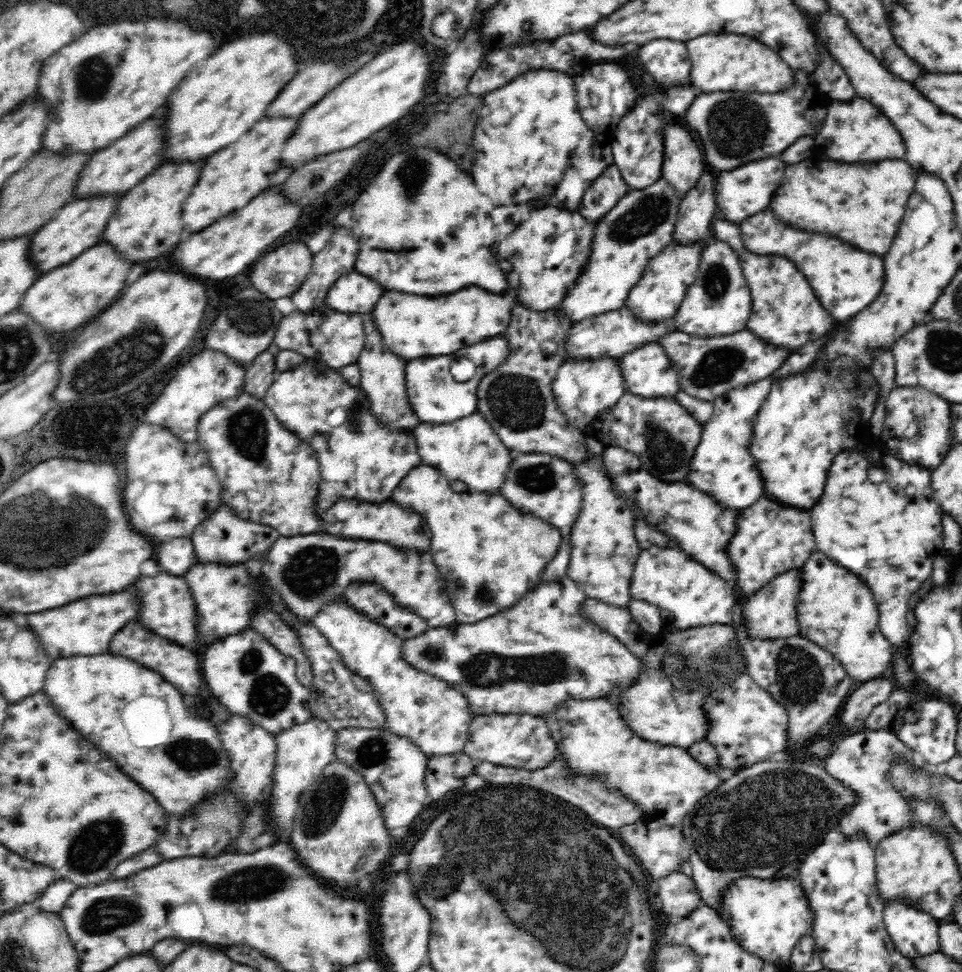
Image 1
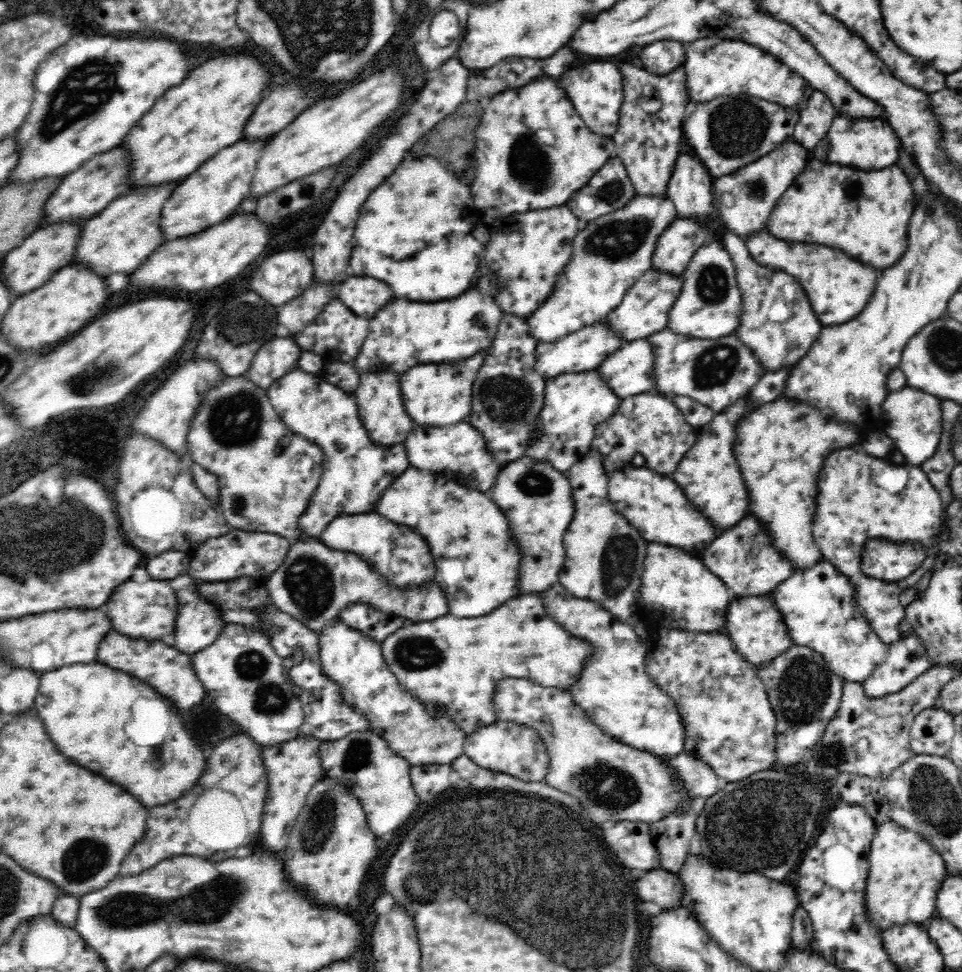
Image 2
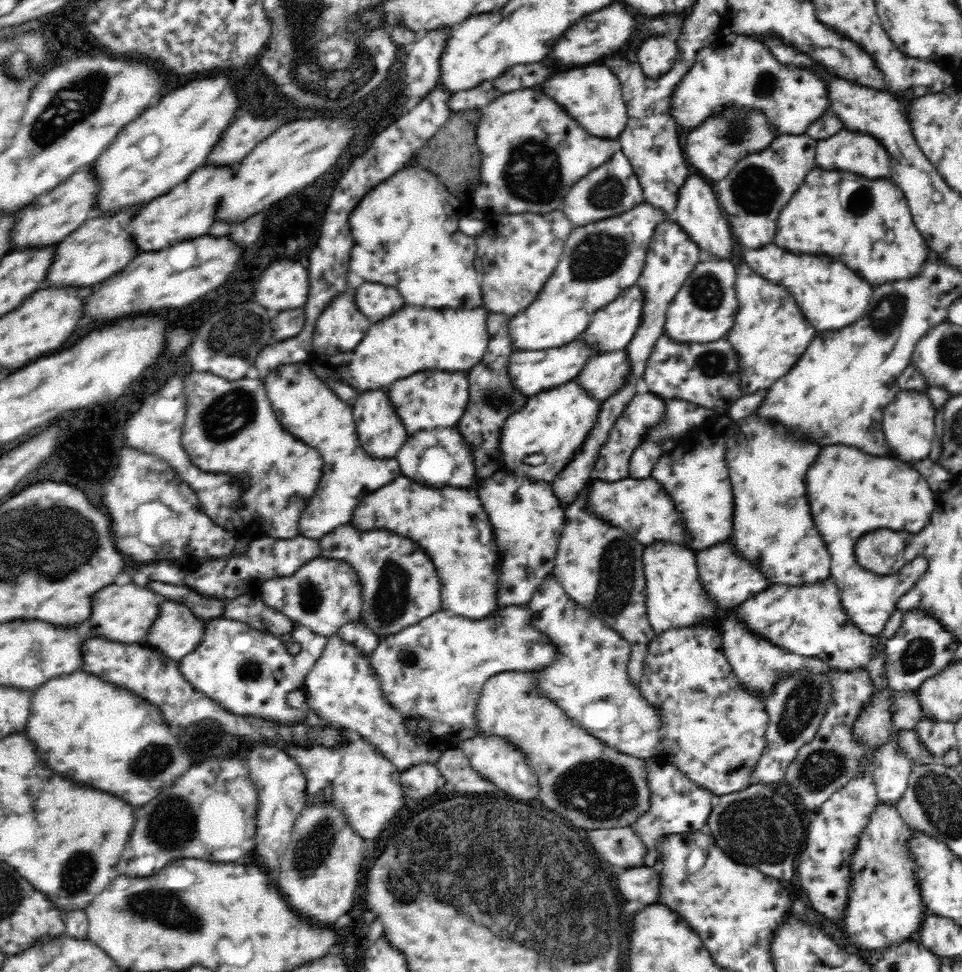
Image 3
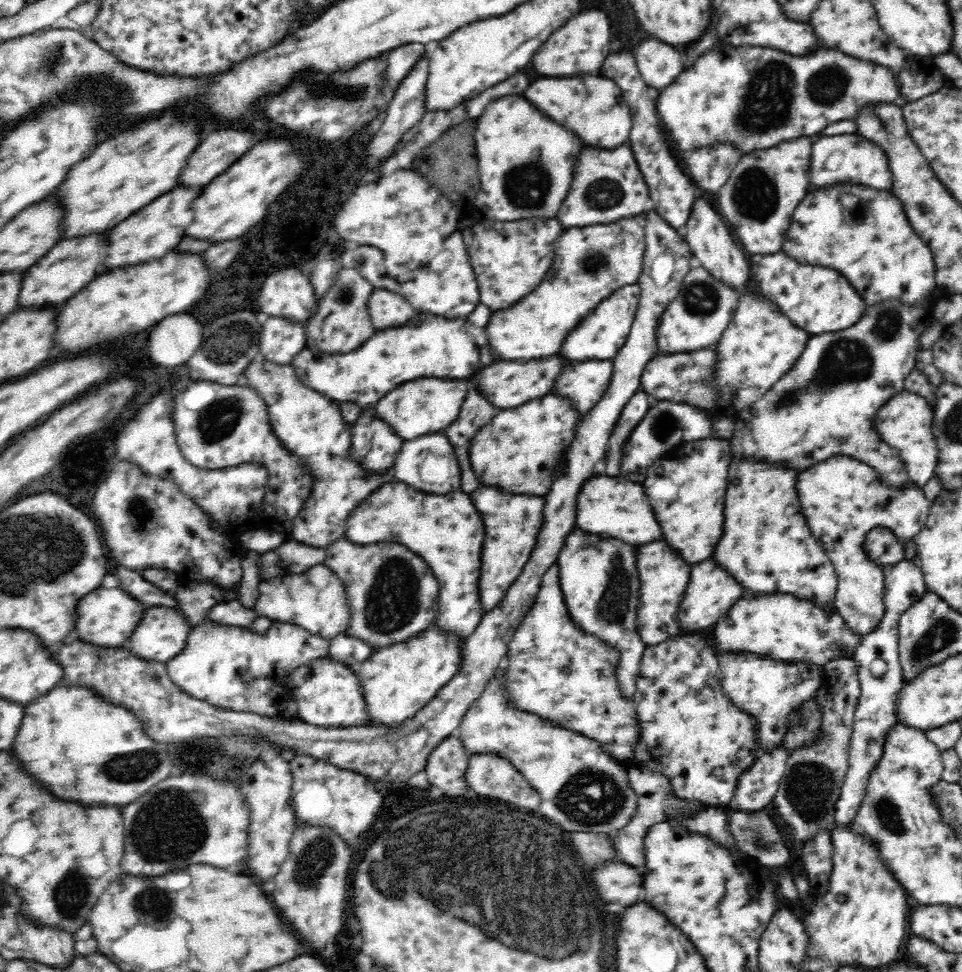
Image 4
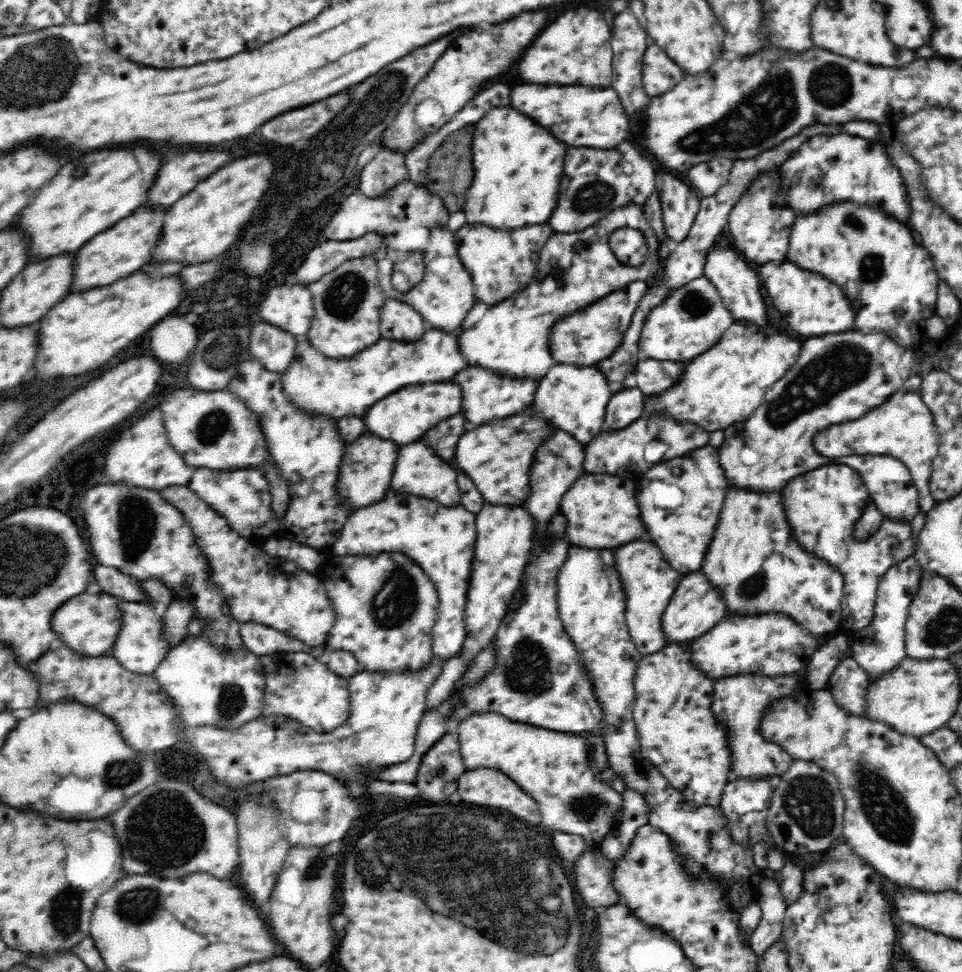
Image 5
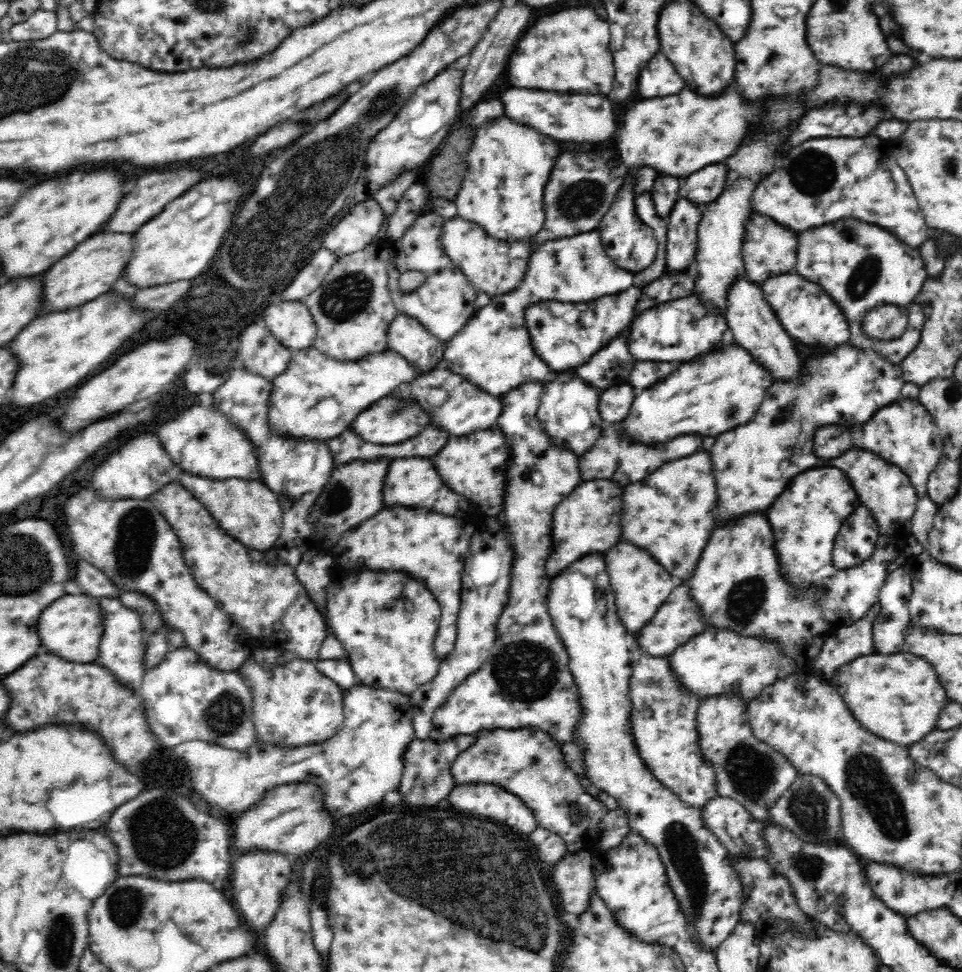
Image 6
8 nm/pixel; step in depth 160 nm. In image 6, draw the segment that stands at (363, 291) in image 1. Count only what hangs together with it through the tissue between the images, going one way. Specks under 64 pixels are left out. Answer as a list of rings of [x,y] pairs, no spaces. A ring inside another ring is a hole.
[[[397,312],[387,328],[387,348],[406,357],[420,369],[436,368],[442,359],[444,341],[436,338],[418,319]]]

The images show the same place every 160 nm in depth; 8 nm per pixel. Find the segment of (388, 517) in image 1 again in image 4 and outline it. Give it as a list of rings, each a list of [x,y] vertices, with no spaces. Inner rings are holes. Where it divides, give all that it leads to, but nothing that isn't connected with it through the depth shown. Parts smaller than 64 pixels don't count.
[[[339,536],[335,541],[324,547],[325,558],[323,564],[339,575],[347,586],[348,601],[351,602],[352,618],[348,624],[346,634],[358,636],[372,645],[372,650],[388,646],[395,642],[402,642],[410,636],[420,634],[436,621],[438,616],[440,583],[428,564],[414,554],[408,546],[394,541],[378,541],[365,545],[356,544]]]

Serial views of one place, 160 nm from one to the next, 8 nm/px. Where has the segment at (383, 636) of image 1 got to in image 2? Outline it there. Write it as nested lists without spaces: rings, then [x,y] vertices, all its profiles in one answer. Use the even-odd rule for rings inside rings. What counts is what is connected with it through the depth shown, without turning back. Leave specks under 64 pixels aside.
[[[340,616],[319,631],[320,663],[326,675],[342,685],[344,697],[364,711],[370,719],[370,730],[383,735],[388,745],[404,755],[412,766],[421,764],[450,765],[464,755],[466,731],[442,703],[420,701],[392,672],[384,660],[383,643],[345,623]]]

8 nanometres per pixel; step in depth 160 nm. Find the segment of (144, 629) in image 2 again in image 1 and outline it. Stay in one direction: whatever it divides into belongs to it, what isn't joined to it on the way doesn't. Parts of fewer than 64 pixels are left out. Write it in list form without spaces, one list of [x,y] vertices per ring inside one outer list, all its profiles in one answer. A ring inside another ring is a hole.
[[[158,574],[154,578],[144,577],[138,582],[138,590],[144,602],[144,610],[142,610],[144,625],[151,627],[151,630],[160,634],[160,637],[198,649],[197,643],[201,636],[200,613],[190,585],[183,576]]]

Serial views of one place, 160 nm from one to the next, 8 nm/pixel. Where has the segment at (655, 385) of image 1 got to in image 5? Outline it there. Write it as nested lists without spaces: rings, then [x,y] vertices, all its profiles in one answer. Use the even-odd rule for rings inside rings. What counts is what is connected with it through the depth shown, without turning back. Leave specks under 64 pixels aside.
[[[556,363],[543,376],[543,380],[538,385],[535,394],[534,406],[547,419],[551,419],[559,430],[566,431],[576,440],[586,445],[601,432],[599,429],[603,423],[608,402],[615,391],[612,382],[606,377],[606,373],[597,365],[588,366],[588,368],[576,368],[576,365],[568,366],[564,363]]]

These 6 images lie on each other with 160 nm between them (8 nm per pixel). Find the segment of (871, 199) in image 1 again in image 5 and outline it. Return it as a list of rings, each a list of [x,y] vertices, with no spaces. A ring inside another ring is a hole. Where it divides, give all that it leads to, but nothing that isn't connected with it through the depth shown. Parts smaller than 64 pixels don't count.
[[[844,199],[822,205],[811,213],[798,213],[789,236],[786,256],[786,260],[800,268],[816,271],[844,286],[843,292],[852,300],[852,306],[856,306],[858,318],[854,328],[892,331],[900,344],[910,348],[925,341],[921,334],[923,322],[935,315],[938,286],[942,282],[930,253],[919,243],[914,230],[880,203],[860,205]]]

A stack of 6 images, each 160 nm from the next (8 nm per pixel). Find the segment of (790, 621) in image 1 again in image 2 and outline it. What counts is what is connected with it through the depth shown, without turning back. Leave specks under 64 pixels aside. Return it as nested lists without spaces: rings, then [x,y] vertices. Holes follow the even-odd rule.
[[[773,592],[732,600],[728,608],[727,622],[723,633],[736,643],[736,649],[754,667],[760,666],[764,661],[779,655],[793,643],[787,622],[784,621],[784,615],[776,603]]]

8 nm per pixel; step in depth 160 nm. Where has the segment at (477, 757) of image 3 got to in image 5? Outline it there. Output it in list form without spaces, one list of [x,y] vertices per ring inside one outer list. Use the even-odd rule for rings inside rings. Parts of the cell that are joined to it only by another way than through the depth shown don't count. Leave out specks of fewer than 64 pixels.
[[[478,767],[476,770],[463,771],[457,780],[457,792],[464,802],[477,805],[488,806],[490,804],[490,806],[500,806],[502,809],[522,816],[528,822],[534,822],[536,828],[541,828],[540,805],[538,805],[536,799],[533,799],[531,795],[526,793],[513,778],[508,777],[497,768]]]

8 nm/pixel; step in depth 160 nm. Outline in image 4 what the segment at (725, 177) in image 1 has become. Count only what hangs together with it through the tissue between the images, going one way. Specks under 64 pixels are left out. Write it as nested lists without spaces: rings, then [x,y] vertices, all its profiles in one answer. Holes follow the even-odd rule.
[[[798,137],[743,154],[728,180],[717,190],[713,198],[715,207],[730,222],[738,242],[750,254],[781,250],[792,213],[810,191],[813,141],[811,137]]]

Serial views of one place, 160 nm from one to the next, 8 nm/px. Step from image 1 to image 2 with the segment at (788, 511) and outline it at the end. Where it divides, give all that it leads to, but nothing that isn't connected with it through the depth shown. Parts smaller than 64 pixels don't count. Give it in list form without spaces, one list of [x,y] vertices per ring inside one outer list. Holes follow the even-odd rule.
[[[749,512],[736,526],[723,530],[721,536],[704,550],[700,559],[732,589],[736,598],[764,595],[790,578],[796,570],[793,561],[775,546],[772,539],[773,534],[767,524]]]

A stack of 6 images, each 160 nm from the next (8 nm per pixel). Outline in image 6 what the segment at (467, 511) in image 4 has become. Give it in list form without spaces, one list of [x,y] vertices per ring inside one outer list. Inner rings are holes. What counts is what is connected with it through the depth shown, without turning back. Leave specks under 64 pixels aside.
[[[385,505],[376,515],[342,533],[334,544],[334,550],[330,552],[334,555],[338,568],[340,568],[338,564],[350,564],[349,568],[368,567],[371,570],[406,570],[412,576],[426,582],[428,589],[434,592],[441,608],[438,631],[433,645],[436,654],[440,658],[444,658],[454,650],[458,639],[457,622],[462,604],[462,578],[465,578],[462,576],[462,572],[464,572],[466,560],[472,556],[470,540],[472,540],[474,530],[472,524],[466,524],[466,522],[454,518],[454,516],[432,512],[432,510],[426,510],[426,508]]]

